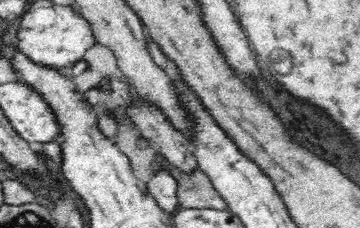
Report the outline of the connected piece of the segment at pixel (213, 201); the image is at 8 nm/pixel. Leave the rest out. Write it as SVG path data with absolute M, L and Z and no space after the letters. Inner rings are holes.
M161 154L157 158L157 162L153 164L153 171L157 173L164 167L169 167L171 175L177 179L179 183L179 203L184 208L197 209L215 209L219 211L229 211L229 205L223 201L223 197L217 193L213 187L211 179L203 172L193 172L191 176L187 174L180 174Z

